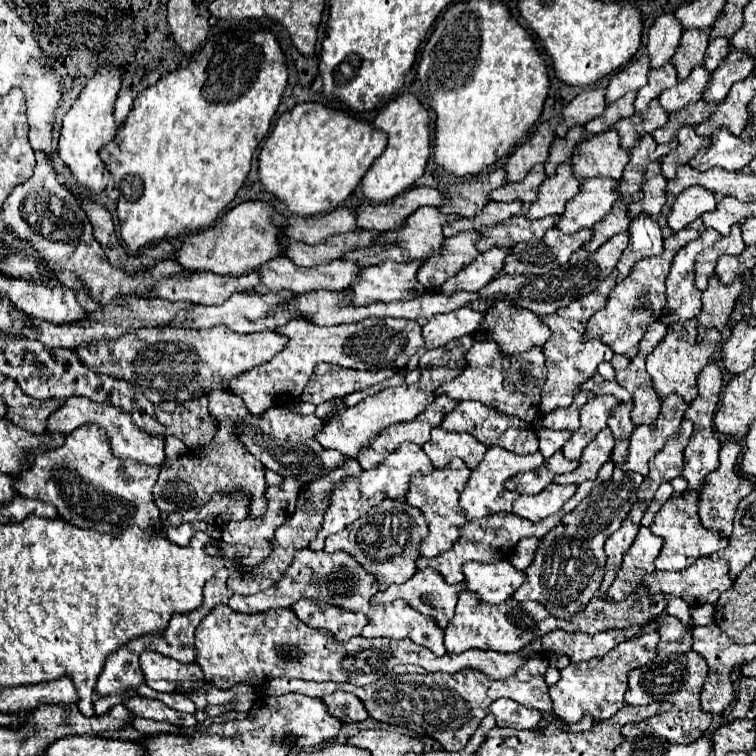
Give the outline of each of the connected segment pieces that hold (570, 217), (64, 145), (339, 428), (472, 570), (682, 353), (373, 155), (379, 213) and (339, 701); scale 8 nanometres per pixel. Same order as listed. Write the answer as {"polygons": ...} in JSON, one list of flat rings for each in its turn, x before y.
{"polygons":[[[584,179,580,195,570,199,566,211,560,219,560,231,564,233,576,233,584,227,594,227,604,215,610,211,610,205,622,195,618,193,618,181,610,179]],[[100,67,100,71,86,83,84,91,74,101,72,109,64,115,64,121,62,121,62,133,58,139,58,155,64,161,64,165,70,169,74,183,80,187,86,187,90,193,102,193,110,179,110,173,106,171,104,163,98,157,98,149,110,143,112,137,116,135,116,123,112,113,114,113,114,101,116,101,118,89,120,89,120,73,112,67]],[[464,335,458,339,458,347,460,347,460,361,450,365,420,365,420,381,414,385,406,385,406,387,388,387,382,389,376,395,366,397,364,401,360,401,354,407,348,407,344,413,336,415,330,419,330,423,324,425,324,431,320,431,318,439,324,447,328,449,336,449,342,451,346,457,356,459,358,453,364,447,370,447,372,441,376,439,376,435,380,435,384,429,388,429,394,423,402,423,402,421,412,421,416,415,420,415,420,411,424,411,424,407,428,407,434,399,436,399,436,389,448,381,454,379,456,375,460,375,460,371,466,367,464,355,468,353,468,349,474,345,474,337,472,335]],[[508,559,496,563,466,563,464,581,470,591,478,593,480,601,500,603,512,597,512,593,524,583,526,575,512,567]],[[696,319,674,323,668,327,666,337,656,345,656,349,646,357,646,371,652,377,654,389,660,397,666,397,670,393,678,393,684,397,684,401,692,401,698,395,698,381,696,375,704,369,704,365,710,361,714,351,720,345,720,331,714,329,714,341,698,341,698,325]],[[300,103,280,115,258,155,262,187,300,217,328,213,344,203,370,165,382,155,386,135,320,103]],[[412,187,386,203,360,205,356,209,358,227,372,229,372,231,398,231,416,209,424,205,442,207,444,199,446,197,438,189]],[[336,691,332,695,326,695,324,703,328,705,328,711,332,711,332,715,340,717,344,723,368,719,368,711,366,711,366,707,360,703,360,699,356,695]]]}

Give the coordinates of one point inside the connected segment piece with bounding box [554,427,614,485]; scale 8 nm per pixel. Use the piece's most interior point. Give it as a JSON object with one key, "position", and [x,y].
{"position":[600,450]}

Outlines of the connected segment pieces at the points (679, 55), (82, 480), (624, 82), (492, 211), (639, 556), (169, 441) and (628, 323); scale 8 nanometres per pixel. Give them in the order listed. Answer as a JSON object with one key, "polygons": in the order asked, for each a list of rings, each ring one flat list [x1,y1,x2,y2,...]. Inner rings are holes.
{"polygons":[[[710,27,708,29,686,29,680,39,680,47,672,57,672,63,678,71,678,77,684,79,694,67,704,63,704,55,710,43]],[[90,423,90,425,82,425,74,429,72,433,68,433,62,447,34,455,32,467,28,469,28,473,18,475,16,487,20,487,22,497,30,497,30,499,38,499,38,501,54,505,60,517,76,527,120,535,122,531,138,525,148,535,160,535,162,533,162,513,156,507,154,493,152,493,158,473,160,473,160,467,148,467,144,463,116,459,110,451,108,441,104,439,104,431,100,431,98,425]],[[642,55,642,57,634,59,632,63,628,63,624,69,620,69,610,79,608,93,606,93,608,103,614,103,616,99,620,99,628,91,638,91,640,87,644,87,648,83,648,73,650,73,648,55]],[[490,201,484,211,480,215,476,215,474,219,460,219,456,223,450,223,448,229,452,233,458,233,458,231,466,231,466,229,472,229,472,227,486,227,486,225,498,225,498,223,504,223,516,215,522,213,522,207,524,203,522,201,510,201,510,203,504,203,504,201]],[[640,527,636,541,624,555,624,563,608,589,608,599,622,601,626,597,632,597,634,601,640,601,650,595,648,587,644,585,644,565,654,571,652,563,658,557,662,549,662,539,656,537,650,527]],[[165,437,166,441,166,458,168,460,174,460,181,457,186,452,186,446,182,442,182,440,176,437]],[[682,229,676,231,674,235,664,239,664,251,658,259,650,257,650,259,642,259,640,263,636,263,636,267,632,269,632,275,628,275,624,281,620,281,612,293,610,299,606,303,606,307,598,313,594,313,588,319,586,325,586,335,590,339,602,339,604,343,608,343,612,347,614,353,624,353,630,359,634,359,636,351,638,351,638,343,648,327,648,323,652,323,652,319,658,319,662,315,662,309,666,305,666,277,672,269,672,259,674,255,692,239,696,239,700,233,696,229]]]}

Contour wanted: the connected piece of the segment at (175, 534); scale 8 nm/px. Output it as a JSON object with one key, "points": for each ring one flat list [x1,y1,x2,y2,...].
{"points":[[182,523,180,527,168,529,168,539,174,541,176,545,188,545,194,535,196,535,196,529,190,523]]}

